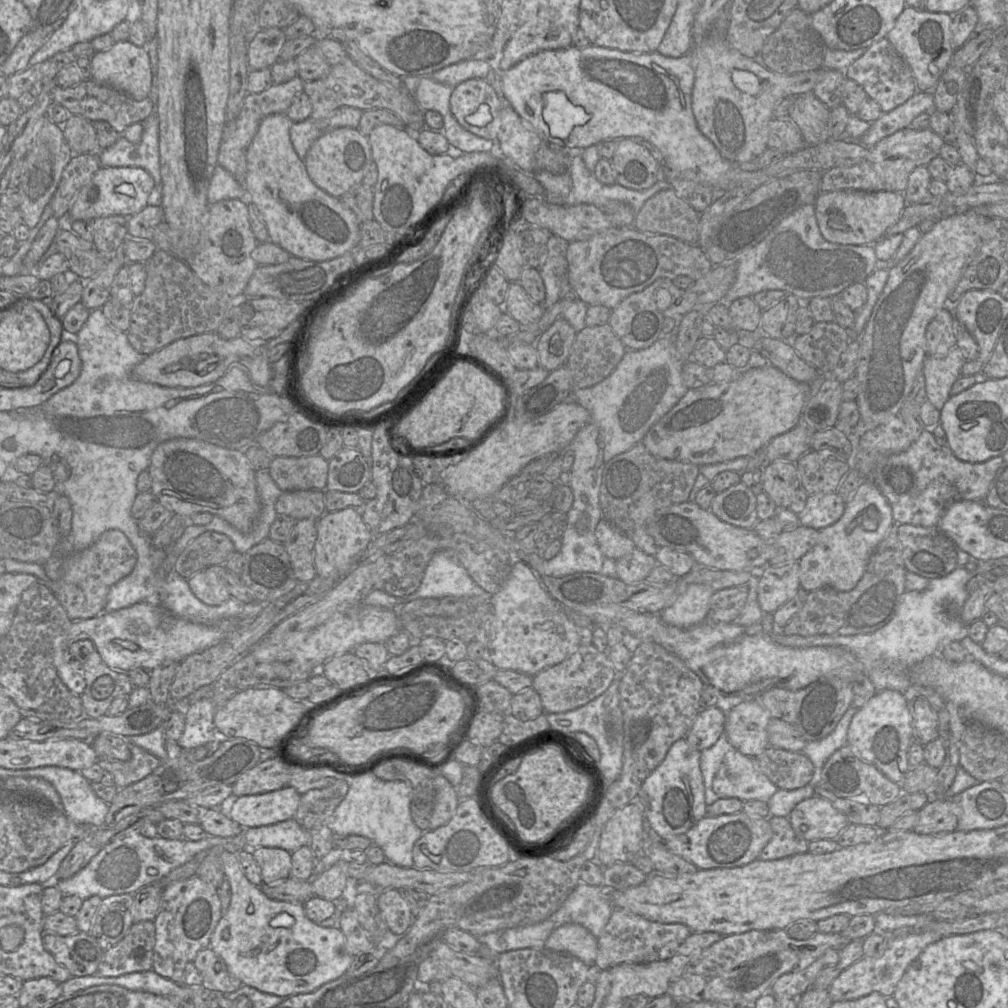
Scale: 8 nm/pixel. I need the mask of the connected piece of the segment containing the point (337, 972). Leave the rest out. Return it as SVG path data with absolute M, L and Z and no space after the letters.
M224 850L220 854L225 878L231 888L231 901L225 914L216 925L210 939L210 948L221 957L228 971L247 985L261 992L287 998L315 991L347 971L353 956L347 953L345 939L340 928L320 927L307 918L302 903L271 900L259 886L252 884L244 875L238 854Z

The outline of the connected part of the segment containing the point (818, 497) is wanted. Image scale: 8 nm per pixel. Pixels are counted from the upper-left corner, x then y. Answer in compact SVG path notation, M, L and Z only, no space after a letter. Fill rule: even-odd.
M836 491L821 492L809 495L805 508L797 515L801 525L821 530L837 522L845 506Z

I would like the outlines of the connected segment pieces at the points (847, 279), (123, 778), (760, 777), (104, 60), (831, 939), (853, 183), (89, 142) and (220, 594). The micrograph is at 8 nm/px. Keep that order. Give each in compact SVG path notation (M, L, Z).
M806 204L783 218L759 243L736 257L737 274L735 282L724 297L724 301L719 303L729 305L738 298L753 297L755 294L766 290L784 290L788 294L798 297L802 302L807 302L814 297L840 295L850 285L864 283L874 270L883 267L887 267L890 270L891 267L909 254L921 236L918 226L906 230L894 257L888 262L879 262L875 254L874 245L842 245L825 240L817 223L814 204Z
M129 743L131 758L128 761L120 761L111 758L100 758L98 764L101 768L109 771L114 777L114 785L125 788L150 775L161 763L147 750Z
M724 732L713 746L701 751L700 769L703 775L707 805L711 805L721 798L768 802L778 790L777 786L760 771L754 758L743 755L736 750Z
M128 40L115 42L109 49L96 52L91 57L91 79L110 85L135 100L148 97L152 85L149 54L145 47L135 46Z
M786 929L750 930L723 936L706 948L696 960L685 968L682 976L671 983L667 994L675 1005L711 1001L738 1006L752 1006L767 993L783 974L803 968L820 958L828 949L842 949L849 940L840 933L816 932L806 940L791 938Z
M910 127L901 129L869 148L862 162L852 166L833 167L823 172L820 192L859 190L904 193L910 173L916 167L927 166L939 155L944 143L944 140L929 127L924 130L914 130Z
M72 114L63 124L63 132L73 156L99 149L97 133L92 122L82 116Z
M224 564L209 566L188 579L193 594L203 603L210 606L219 606L225 603L230 594L222 581Z

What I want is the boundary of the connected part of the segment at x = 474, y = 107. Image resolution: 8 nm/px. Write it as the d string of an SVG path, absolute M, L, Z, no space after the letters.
M473 78L453 88L450 110L459 124L469 132L496 141L500 127L502 100L485 80Z

